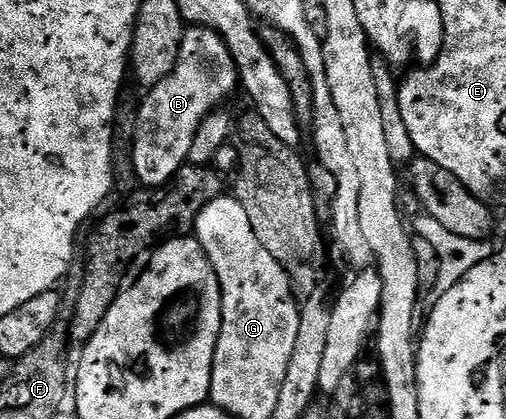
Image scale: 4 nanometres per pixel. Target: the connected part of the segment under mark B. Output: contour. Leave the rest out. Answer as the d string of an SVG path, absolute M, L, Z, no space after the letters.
M192 25L187 28L182 37L182 45L178 49L178 59L167 79L151 88L148 95L138 103L136 112L136 140L132 146L132 170L135 178L140 179L145 188L161 187L176 174L178 168L188 163L190 145L194 145L194 133L198 133L198 125L204 118L217 110L220 103L232 90L238 87L238 68L236 56L228 46L228 40L214 27Z

